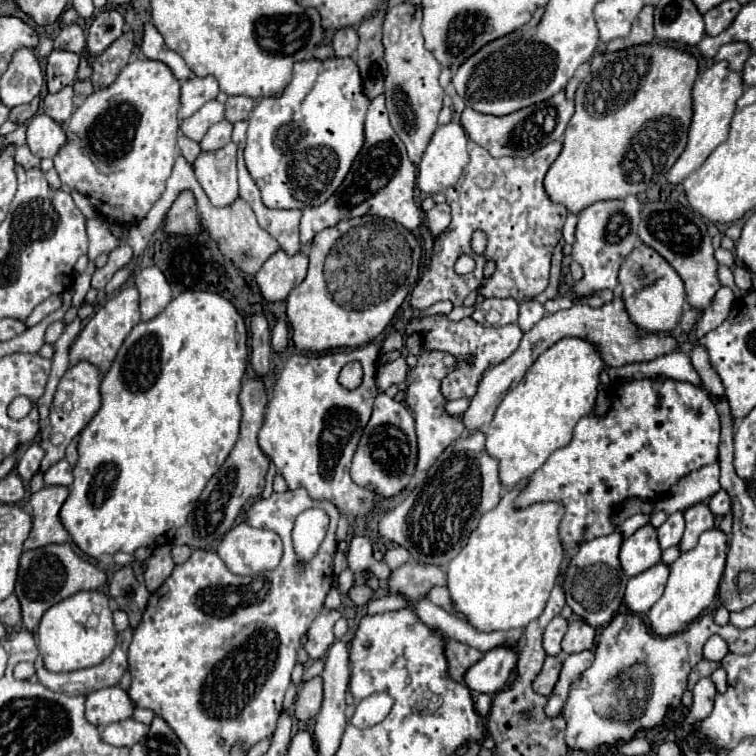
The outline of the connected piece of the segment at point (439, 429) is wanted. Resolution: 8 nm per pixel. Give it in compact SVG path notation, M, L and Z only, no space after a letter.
M422 347L422 353L418 355L416 367L412 367L410 373L408 373L406 403L414 413L416 433L418 433L418 465L416 465L416 469L428 469L436 461L436 457L454 439L458 439L466 431L466 425L462 425L462 417L454 417L454 415L446 413L448 401L440 393L440 383L446 377L446 373L450 373L450 369L454 369L454 365L458 365L458 357L454 357L450 353L442 353L442 351Z

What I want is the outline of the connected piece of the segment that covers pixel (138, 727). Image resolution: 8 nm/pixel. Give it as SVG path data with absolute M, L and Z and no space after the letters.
M130 717L130 719L118 721L118 723L106 725L102 729L102 739L110 745L116 745L116 747L122 747L122 745L132 747L146 735L146 729L150 729L150 727Z

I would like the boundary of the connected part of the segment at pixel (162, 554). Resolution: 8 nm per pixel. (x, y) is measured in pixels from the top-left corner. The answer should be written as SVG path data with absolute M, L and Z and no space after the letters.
M162 545L162 547L156 547L152 551L152 557L146 561L146 587L148 591L156 591L164 581L166 577L170 577L172 569L174 569L174 561L172 561L172 553L170 553L170 545Z

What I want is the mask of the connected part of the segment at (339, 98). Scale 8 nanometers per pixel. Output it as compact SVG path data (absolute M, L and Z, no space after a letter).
M352 57L306 59L294 63L288 87L280 95L260 99L248 121L244 159L262 193L262 203L272 209L306 209L322 205L332 197L366 141L364 119L368 105L370 99L362 93L362 77Z

